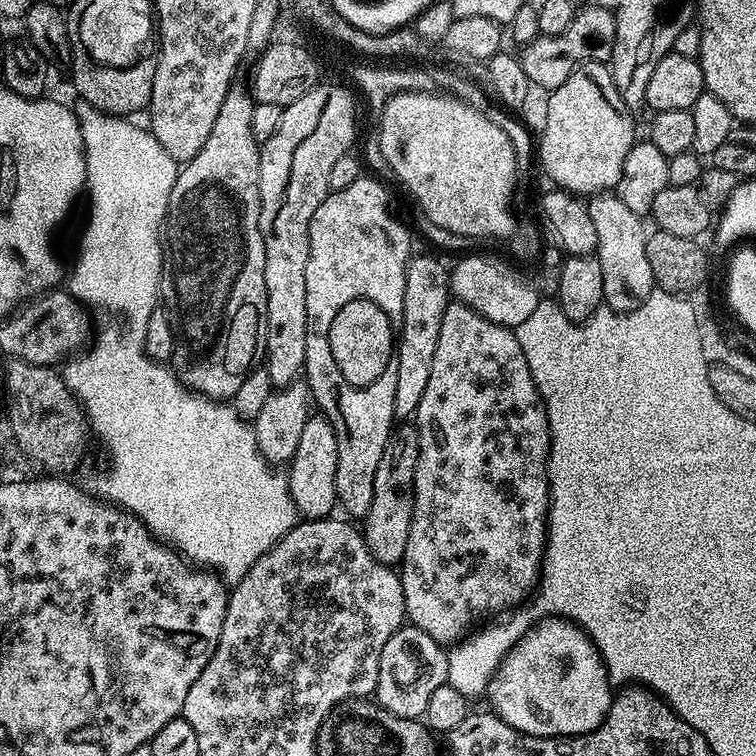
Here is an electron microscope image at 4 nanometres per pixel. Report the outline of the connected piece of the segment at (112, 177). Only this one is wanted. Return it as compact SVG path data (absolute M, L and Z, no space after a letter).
M77 99L74 104L74 111L84 139L84 157L86 158L86 200L88 196L88 221L84 224L84 233L80 236L80 249L76 252L76 261L72 264L72 269L66 272L66 291L74 299L89 309L97 308L100 312L112 312L113 320L104 322L100 326L100 334L95 335L94 343L87 350L81 351L75 358L69 359L63 365L62 375L64 384L68 391L76 397L76 401L84 410L84 415L88 421L88 426L93 437L100 439L102 447L108 451L108 456L112 459L112 469L97 482L95 491L103 499L119 504L121 508L131 512L133 516L139 518L144 527L159 538L163 543L174 546L176 551L185 560L196 566L203 566L211 570L224 581L225 585L235 586L250 570L252 566L264 554L270 551L275 544L283 538L289 530L298 522L298 513L294 506L294 498L288 489L288 477L279 467L269 464L268 459L258 450L256 433L253 425L247 420L241 420L235 408L228 402L217 402L208 396L200 396L192 392L185 384L180 383L176 373L172 371L167 363L159 360L152 360L144 352L144 339L146 338L146 322L150 322L150 314L154 307L156 297L160 295L160 275L164 265L164 250L162 247L162 229L164 217L168 215L168 203L170 202L170 190L176 181L178 165L166 150L154 138L147 127L139 128L128 118L110 116L106 112L100 112L90 102Z

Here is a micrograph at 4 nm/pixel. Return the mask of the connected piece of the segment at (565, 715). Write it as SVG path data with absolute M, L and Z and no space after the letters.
M547 616L533 624L528 635L523 636L506 654L506 658L500 664L500 669L494 674L492 681L488 683L486 700L492 703L489 704L491 711L502 717L510 726L514 726L514 730L519 732L525 732L531 736L581 736L587 732L592 732L606 718L606 714L612 705L613 695L614 688L609 681L604 660L594 646L592 639L574 621L564 620L561 616Z

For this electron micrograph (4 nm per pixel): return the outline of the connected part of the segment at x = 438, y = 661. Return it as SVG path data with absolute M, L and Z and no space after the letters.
M401 626L386 642L378 670L375 703L398 718L420 720L438 686L448 683L448 652L430 634L411 626Z

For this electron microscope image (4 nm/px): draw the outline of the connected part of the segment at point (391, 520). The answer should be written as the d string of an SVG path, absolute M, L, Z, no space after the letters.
M397 423L374 474L374 498L370 510L362 517L364 545L378 562L389 566L399 565L406 554L406 538L410 538L410 522L414 518L414 474L419 453L420 435L415 423Z

